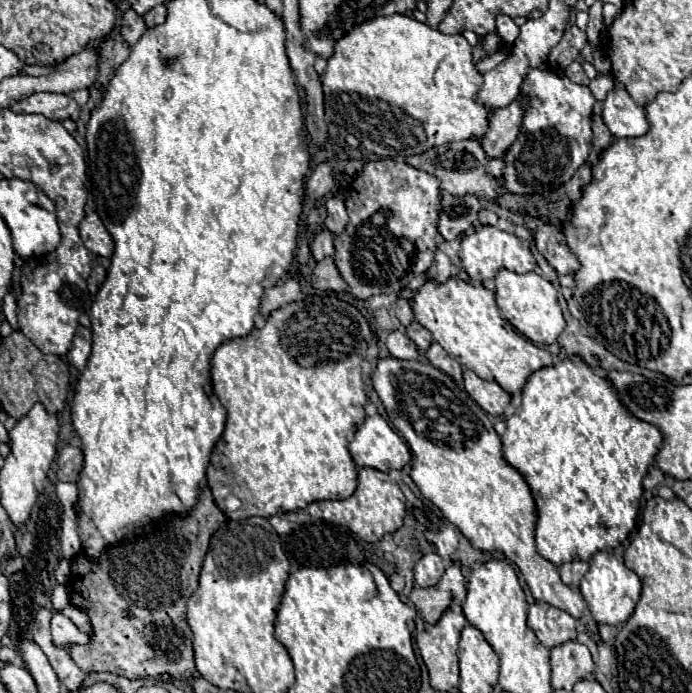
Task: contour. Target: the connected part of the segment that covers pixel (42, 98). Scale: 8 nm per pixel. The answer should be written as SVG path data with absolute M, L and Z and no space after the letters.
M36 92L36 94L32 94L24 100L18 100L10 106L10 110L16 112L16 114L42 114L46 118L52 118L52 120L60 122L66 118L71 119L74 110L79 110L79 114L80 108L73 97L70 102L70 96L50 94L50 92Z

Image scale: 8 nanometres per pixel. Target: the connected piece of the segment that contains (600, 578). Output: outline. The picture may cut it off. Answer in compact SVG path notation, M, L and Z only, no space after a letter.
M602 550L596 552L590 560L590 570L586 572L582 584L580 584L580 592L590 608L592 618L598 624L608 624L608 626L620 626L624 624L630 614L634 612L638 600L640 600L640 592L642 592L642 582L640 578L624 566L624 562L616 560L614 554Z

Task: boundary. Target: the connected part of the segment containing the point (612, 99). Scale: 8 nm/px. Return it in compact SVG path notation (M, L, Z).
M624 88L612 90L606 96L602 118L614 138L636 138L648 132L644 110L634 104Z

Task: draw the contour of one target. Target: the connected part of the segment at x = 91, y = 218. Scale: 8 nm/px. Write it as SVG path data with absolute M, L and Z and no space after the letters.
M96 212L86 214L86 218L80 222L80 238L84 242L84 246L96 254L96 256L106 256L110 258L114 252L114 242L112 236L108 234L108 230L104 228L102 220L98 218Z

